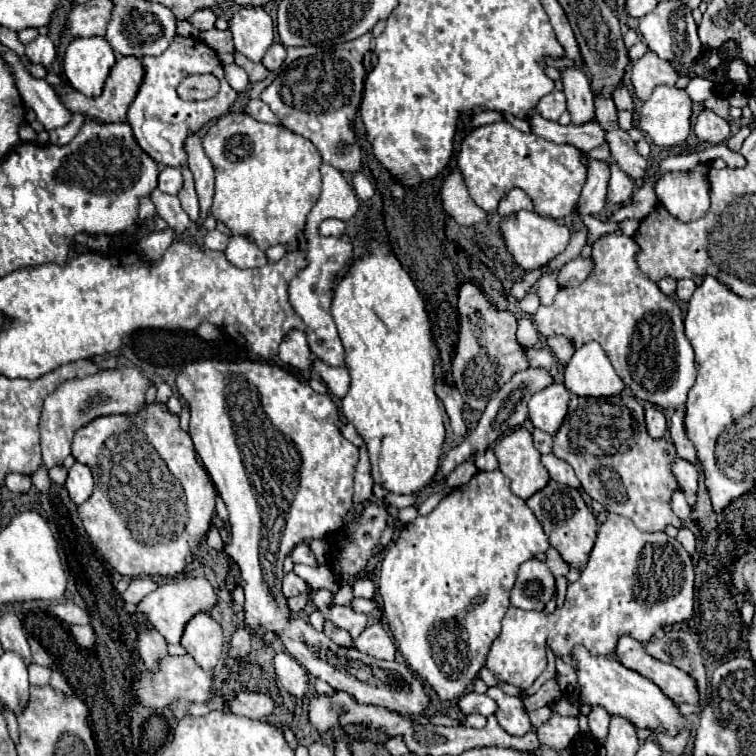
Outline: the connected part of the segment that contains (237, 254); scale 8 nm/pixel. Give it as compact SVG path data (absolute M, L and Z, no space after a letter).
M232 236L226 248L226 258L238 268L256 268L268 264L266 252L260 250L250 236Z

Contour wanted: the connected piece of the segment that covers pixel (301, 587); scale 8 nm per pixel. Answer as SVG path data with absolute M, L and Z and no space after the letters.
M290 572L290 574L286 574L286 576L284 576L282 592L286 594L286 598L290 598L290 596L308 594L308 592L310 592L310 588L308 588L308 584L306 584L302 578L298 578L294 572Z

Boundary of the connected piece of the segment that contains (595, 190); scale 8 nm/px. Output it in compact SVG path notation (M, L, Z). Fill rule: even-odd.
M588 160L588 178L578 202L578 214L594 214L606 206L606 188L610 180L610 164L604 160Z

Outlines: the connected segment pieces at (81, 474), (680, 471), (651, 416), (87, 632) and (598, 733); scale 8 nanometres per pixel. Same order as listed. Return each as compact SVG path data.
M76 462L70 472L68 472L68 480L66 480L66 490L70 494L70 498L76 502L76 504L82 504L84 500L90 498L92 490L94 490L94 480L92 480L92 474L88 470L88 466Z
M676 460L674 468L672 468L674 476L678 478L678 484L688 500L690 506L696 506L696 490L698 490L698 478L700 478L700 472L694 464L686 462L686 460Z
M656 406L646 408L646 428L648 428L648 434L652 438L664 438L666 436L668 422L666 422L666 416L660 408L656 408Z
M70 626L70 632L82 648L94 648L94 630L90 626Z
M592 706L590 714L588 714L588 724L590 724L590 732L594 738L598 738L598 740L606 738L608 722L610 722L610 714L606 714L606 710L602 710L602 706Z

